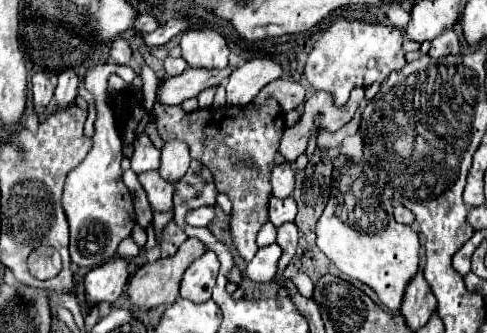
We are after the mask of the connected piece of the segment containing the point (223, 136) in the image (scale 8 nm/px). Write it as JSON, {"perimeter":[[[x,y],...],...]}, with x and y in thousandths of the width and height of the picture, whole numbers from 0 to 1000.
{"perimeter":[[[552,300],[540,324],[524,312],[507,318],[458,318],[429,330],[376,336],[372,318],[318,312],[314,330],[322,354],[322,390],[335,426],[372,420],[388,438],[392,474],[413,480],[441,529],[450,577],[462,577],[478,607],[474,649],[474,709],[491,769],[515,787],[528,733],[524,709],[544,667],[552,667],[552,589],[556,547],[552,523],[561,505],[561,474],[569,456],[569,426],[585,390],[585,342],[565,300]]]}

